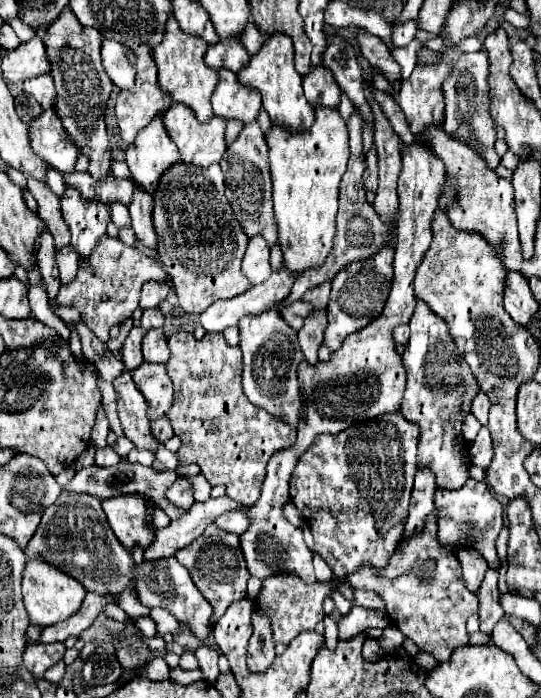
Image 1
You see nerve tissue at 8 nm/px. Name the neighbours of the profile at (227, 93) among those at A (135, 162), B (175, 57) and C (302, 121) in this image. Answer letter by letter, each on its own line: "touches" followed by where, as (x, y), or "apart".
A: apart
B: touches (212, 93)
C: touches (251, 86)

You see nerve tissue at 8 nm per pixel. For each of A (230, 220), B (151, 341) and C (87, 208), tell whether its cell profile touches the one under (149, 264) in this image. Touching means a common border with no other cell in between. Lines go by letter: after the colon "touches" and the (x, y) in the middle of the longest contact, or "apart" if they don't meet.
A: touches (164, 269)
B: apart
C: touches (94, 246)

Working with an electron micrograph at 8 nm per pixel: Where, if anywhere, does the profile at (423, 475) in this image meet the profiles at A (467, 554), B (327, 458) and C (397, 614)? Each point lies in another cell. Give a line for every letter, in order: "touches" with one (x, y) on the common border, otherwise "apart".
A: apart
B: touches (410, 501)
C: touches (422, 526)

